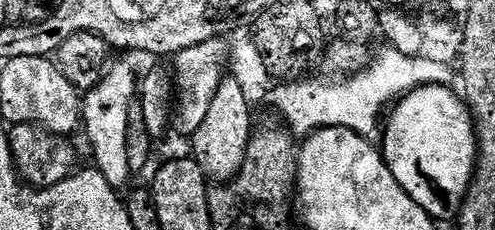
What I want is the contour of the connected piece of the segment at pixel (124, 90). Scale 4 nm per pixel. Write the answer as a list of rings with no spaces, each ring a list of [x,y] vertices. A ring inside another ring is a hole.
[[[115,63],[108,68],[106,76],[101,83],[97,83],[97,87],[86,90],[81,101],[81,121],[85,129],[87,125],[87,141],[95,156],[94,168],[105,175],[105,179],[117,191],[126,190],[127,180],[133,177],[126,155],[126,127],[129,122],[129,105],[136,100],[137,73],[135,77],[129,66]]]

